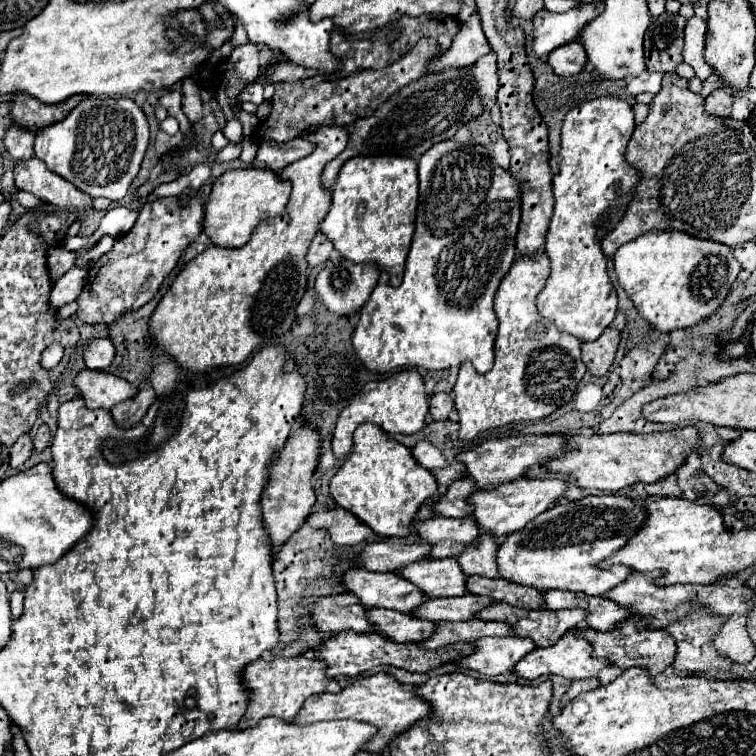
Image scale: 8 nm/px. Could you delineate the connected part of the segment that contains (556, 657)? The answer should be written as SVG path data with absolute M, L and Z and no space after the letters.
M571 629L571 631L567 631L555 645L551 645L551 647L537 647L537 649L533 649L529 655L525 655L525 657L517 663L515 673L517 673L519 677L529 679L529 681L535 681L535 679L539 679L539 677L543 677L543 675L561 675L561 677L565 677L565 679L569 679L569 681L577 681L577 679L597 677L599 671L605 669L605 667L609 667L609 665L611 665L611 663L609 663L607 659L597 659L597 657L593 657L593 647L591 647L591 643L589 643L587 639L583 639L583 637L579 637L575 629Z

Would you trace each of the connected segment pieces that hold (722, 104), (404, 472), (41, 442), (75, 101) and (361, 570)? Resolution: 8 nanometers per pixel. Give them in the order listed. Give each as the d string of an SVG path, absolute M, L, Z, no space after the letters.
M721 87L715 89L709 97L705 97L705 111L709 115L721 115L721 117L729 117L731 113L731 103L733 103L733 95L729 89Z
M365 423L357 427L353 451L343 467L333 475L329 491L337 505L357 515L377 535L407 537L409 525L419 507L437 495L437 481L431 471L415 461L411 449L389 439L381 427Z
M41 423L37 433L35 433L35 451L43 451L49 445L49 439L51 439L49 427L45 423Z
M15 95L13 107L11 107L11 121L17 127L29 129L29 131L39 131L53 123L63 121L71 113L71 109L75 105L79 105L81 99L83 99L83 95L73 95L73 97L65 99L63 103L49 107L45 103L37 103L37 101L29 99L27 95Z
M353 567L343 577L345 587L355 593L367 607L395 609L401 613L413 613L429 597L417 589L411 581L397 573L373 573L365 567Z

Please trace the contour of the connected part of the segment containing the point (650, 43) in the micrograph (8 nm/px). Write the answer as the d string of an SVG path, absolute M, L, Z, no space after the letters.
M663 13L657 19L651 19L651 25L645 33L645 61L649 71L675 71L683 61L683 29L687 19L679 13Z

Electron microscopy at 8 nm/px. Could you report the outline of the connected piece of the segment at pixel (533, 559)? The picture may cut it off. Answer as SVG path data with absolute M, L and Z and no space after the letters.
M589 495L579 501L561 499L553 509L541 513L521 531L511 533L497 551L501 577L507 581L529 585L541 591L563 589L581 591L585 595L607 595L623 583L635 569L617 565L607 571L599 569L603 559L613 557L637 531L645 525L647 511L631 497L623 495Z

